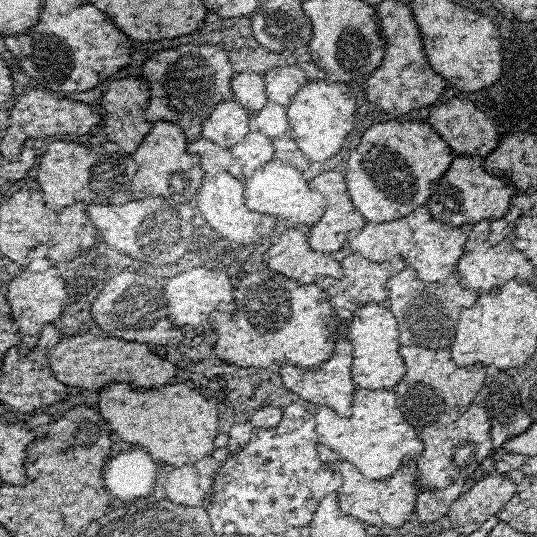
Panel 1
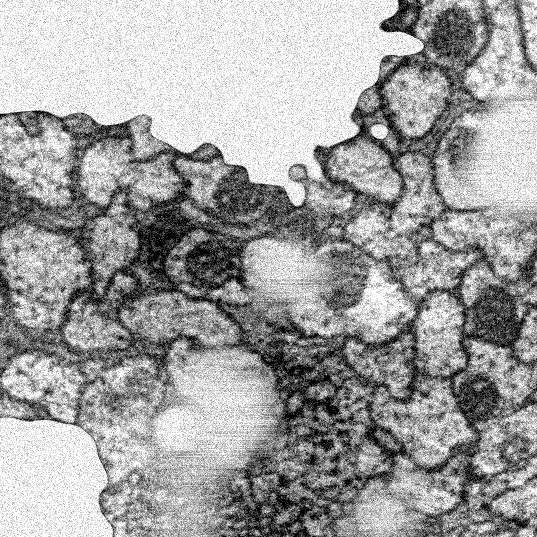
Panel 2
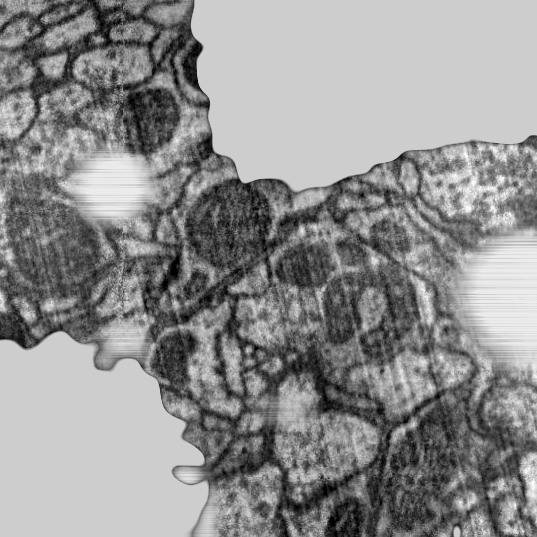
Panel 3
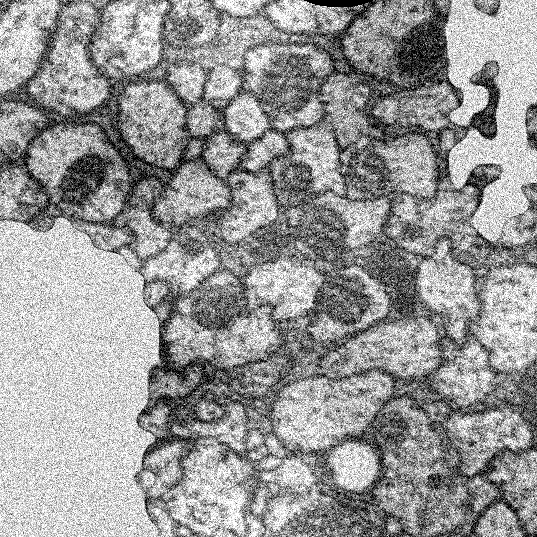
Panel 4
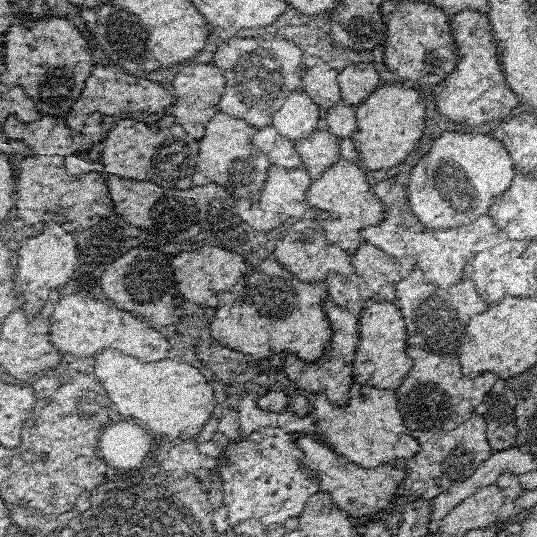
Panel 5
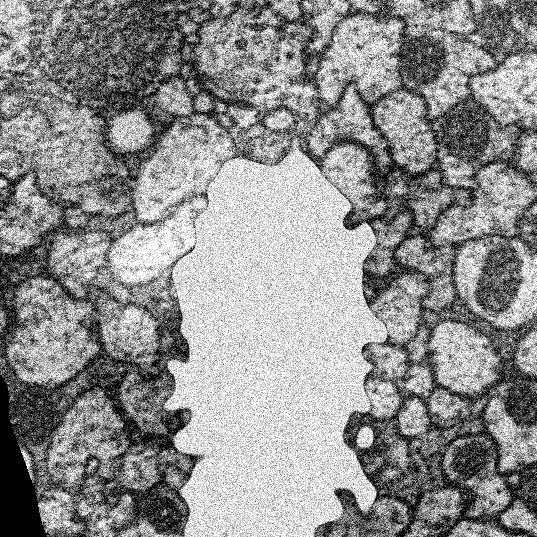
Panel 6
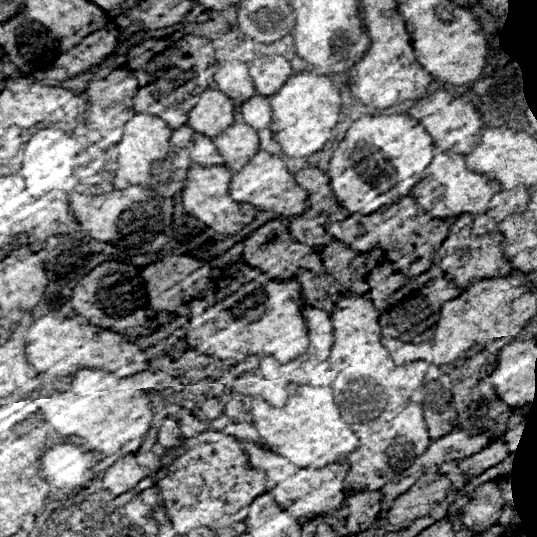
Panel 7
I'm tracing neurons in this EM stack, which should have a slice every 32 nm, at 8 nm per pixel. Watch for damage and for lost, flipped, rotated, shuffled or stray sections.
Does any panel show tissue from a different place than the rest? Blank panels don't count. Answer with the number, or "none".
3

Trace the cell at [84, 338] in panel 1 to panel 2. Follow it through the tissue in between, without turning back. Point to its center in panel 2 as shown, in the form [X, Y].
[159, 316]

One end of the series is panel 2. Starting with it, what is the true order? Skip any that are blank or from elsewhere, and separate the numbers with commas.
2, 1, 6, 7, 5, 4

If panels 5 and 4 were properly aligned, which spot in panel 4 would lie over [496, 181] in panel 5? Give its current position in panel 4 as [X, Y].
[42, 170]

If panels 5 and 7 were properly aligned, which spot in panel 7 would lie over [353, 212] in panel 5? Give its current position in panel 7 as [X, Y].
[276, 203]

